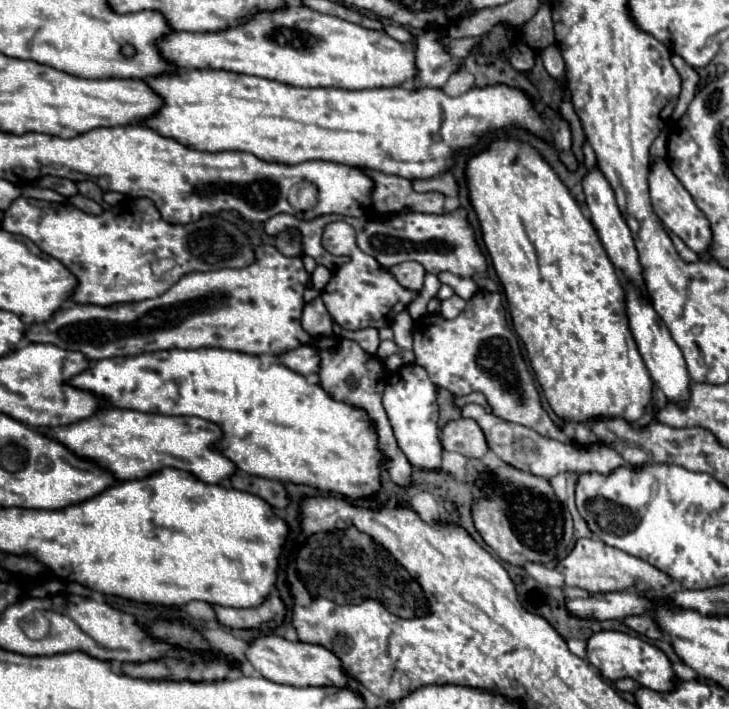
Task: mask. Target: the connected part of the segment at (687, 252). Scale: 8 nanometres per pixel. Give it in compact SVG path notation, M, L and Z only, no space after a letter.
M667 230L667 234L671 236L671 240L673 240L673 244L675 244L677 252L679 252L679 256L681 256L685 262L697 262L697 260L699 260L699 256L697 256L691 248L687 248L687 246L685 246L685 242L683 242L679 236L675 236L675 234L673 234L673 232L669 232L669 230Z

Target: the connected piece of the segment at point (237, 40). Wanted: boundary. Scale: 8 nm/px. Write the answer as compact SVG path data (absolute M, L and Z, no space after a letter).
M307 6L257 14L247 24L223 32L173 32L159 42L159 50L177 68L229 70L301 88L391 88L417 76L411 42L397 42L385 30L367 30Z

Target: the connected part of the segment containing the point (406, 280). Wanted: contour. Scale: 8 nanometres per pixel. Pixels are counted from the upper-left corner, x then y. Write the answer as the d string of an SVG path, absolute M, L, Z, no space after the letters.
M417 262L397 264L397 266L391 268L391 272L395 274L395 278L399 280L401 286L411 288L411 290L423 288L423 276L425 276L425 270L421 268L421 264L417 264Z

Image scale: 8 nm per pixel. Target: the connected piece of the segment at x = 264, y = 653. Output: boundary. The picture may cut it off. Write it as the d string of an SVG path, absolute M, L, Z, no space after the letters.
M261 636L251 642L247 650L247 660L253 668L267 680L291 686L335 686L335 688L351 688L351 678L343 670L341 660L323 646L305 644L305 642L289 642L281 636Z

